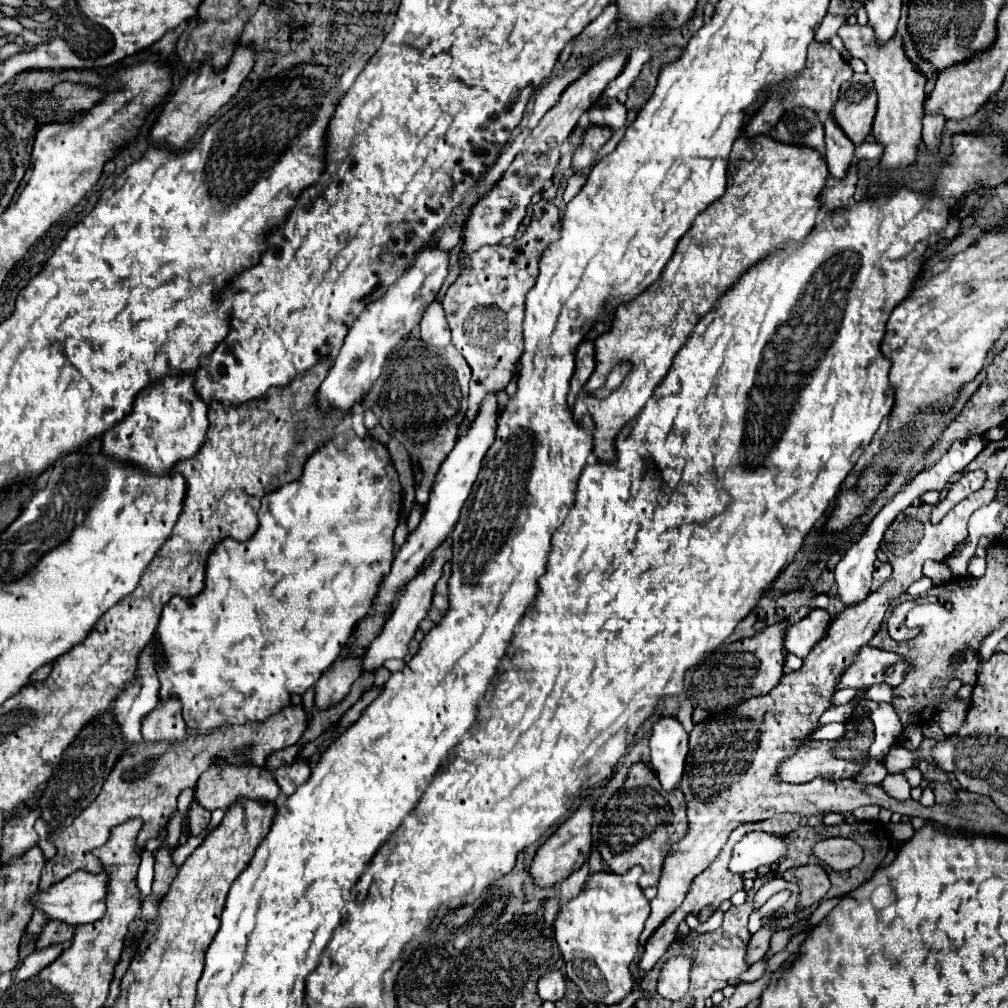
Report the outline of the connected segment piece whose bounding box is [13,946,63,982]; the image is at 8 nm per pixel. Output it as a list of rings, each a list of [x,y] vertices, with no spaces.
[[[49,946],[45,950],[35,950],[33,954],[29,954],[23,964],[19,966],[19,970],[15,972],[15,982],[23,982],[23,980],[29,980],[31,976],[39,974],[43,968],[47,968],[59,954],[61,954],[63,946]]]

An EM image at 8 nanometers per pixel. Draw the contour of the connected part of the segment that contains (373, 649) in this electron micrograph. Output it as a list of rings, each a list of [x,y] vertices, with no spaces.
[[[435,556],[431,560],[431,564],[419,572],[419,576],[413,580],[413,584],[409,584],[409,588],[405,590],[405,596],[401,596],[401,600],[397,600],[397,608],[389,616],[381,636],[369,646],[369,650],[363,658],[363,674],[375,674],[377,668],[381,668],[385,664],[385,660],[391,660],[391,658],[401,658],[403,660],[409,654],[409,642],[413,640],[413,636],[419,628],[419,622],[423,618],[427,618],[427,612],[429,612],[431,600],[433,600],[433,592],[435,592],[435,584],[443,576],[445,562],[447,562],[445,556]]]

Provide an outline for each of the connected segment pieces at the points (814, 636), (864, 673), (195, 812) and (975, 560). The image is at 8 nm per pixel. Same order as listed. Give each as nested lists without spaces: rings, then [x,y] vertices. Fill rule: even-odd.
[[[811,610],[805,618],[789,628],[789,636],[785,638],[785,650],[797,656],[807,656],[813,646],[817,646],[829,634],[831,620],[833,618],[827,610]]]
[[[865,646],[861,648],[857,660],[851,664],[851,668],[845,670],[845,674],[841,676],[841,684],[839,688],[847,688],[847,686],[871,686],[877,682],[887,682],[891,686],[899,686],[905,680],[905,674],[913,668],[913,664],[897,654],[897,652],[887,652],[881,648],[873,648],[873,646]],[[893,668],[893,676],[885,676],[885,670]]]
[[[193,802],[193,810],[191,810],[191,818],[189,818],[189,824],[191,824],[191,834],[193,836],[199,836],[205,829],[208,828],[211,820],[211,813],[208,813],[199,804]]]
[[[974,556],[968,562],[967,572],[972,577],[980,577],[983,574],[983,566],[986,566],[985,558]]]

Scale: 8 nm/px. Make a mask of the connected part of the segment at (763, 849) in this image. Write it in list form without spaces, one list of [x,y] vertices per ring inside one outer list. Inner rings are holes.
[[[751,832],[733,848],[729,868],[733,872],[749,872],[761,866],[777,866],[789,852],[789,838],[771,832]]]

